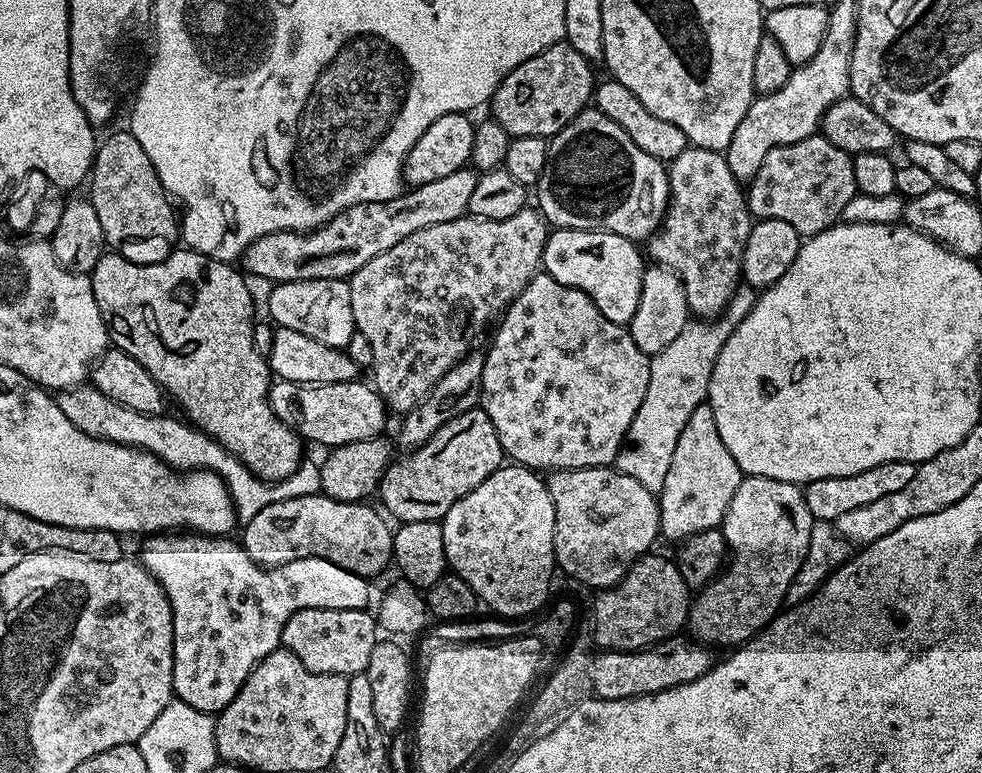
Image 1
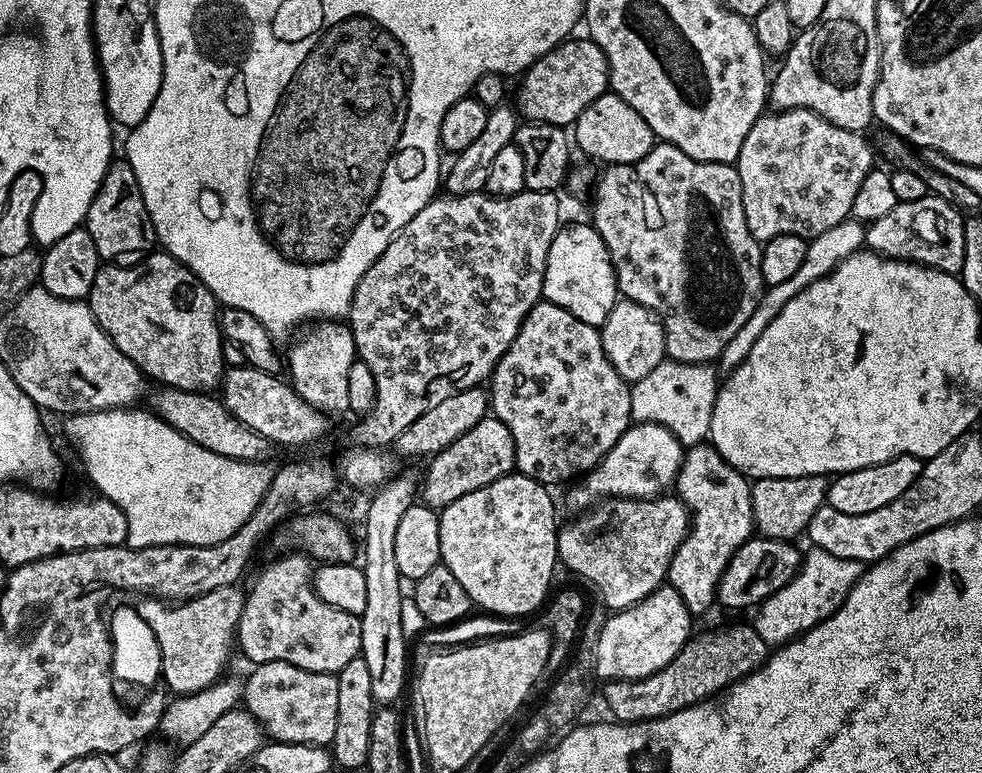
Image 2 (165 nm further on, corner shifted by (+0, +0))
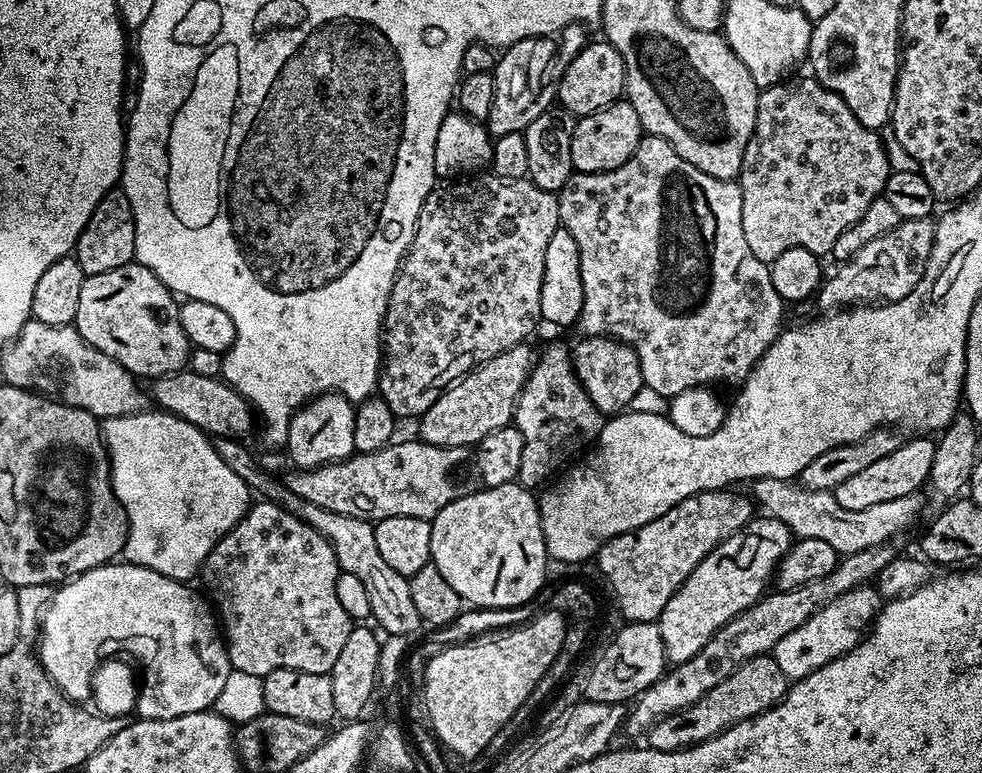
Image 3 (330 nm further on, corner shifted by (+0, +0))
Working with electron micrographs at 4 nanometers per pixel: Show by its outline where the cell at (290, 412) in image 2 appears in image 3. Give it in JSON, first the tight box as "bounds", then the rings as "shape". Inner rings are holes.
{"bounds":[150,370,254,437],"shape":[[[191,370],[176,373],[175,376],[162,376],[150,388],[151,395],[161,400],[163,411],[170,412],[180,420],[185,420],[199,428],[209,437],[239,437],[239,432],[248,432],[252,428],[254,409],[247,397],[236,388],[228,385],[223,378],[206,377]]]}

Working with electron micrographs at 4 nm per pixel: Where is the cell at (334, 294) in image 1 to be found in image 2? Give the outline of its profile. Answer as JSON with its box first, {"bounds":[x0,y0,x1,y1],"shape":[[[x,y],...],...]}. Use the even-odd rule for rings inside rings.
{"bounds":[286,322,358,413],"shape":[[[320,322],[312,327],[316,326],[317,328],[312,328],[309,332],[301,331],[295,337],[297,340],[293,342],[292,349],[286,352],[286,372],[288,368],[289,374],[292,375],[290,377],[292,389],[320,412],[347,413],[346,385],[350,366],[358,358],[351,327],[344,322]]]}

